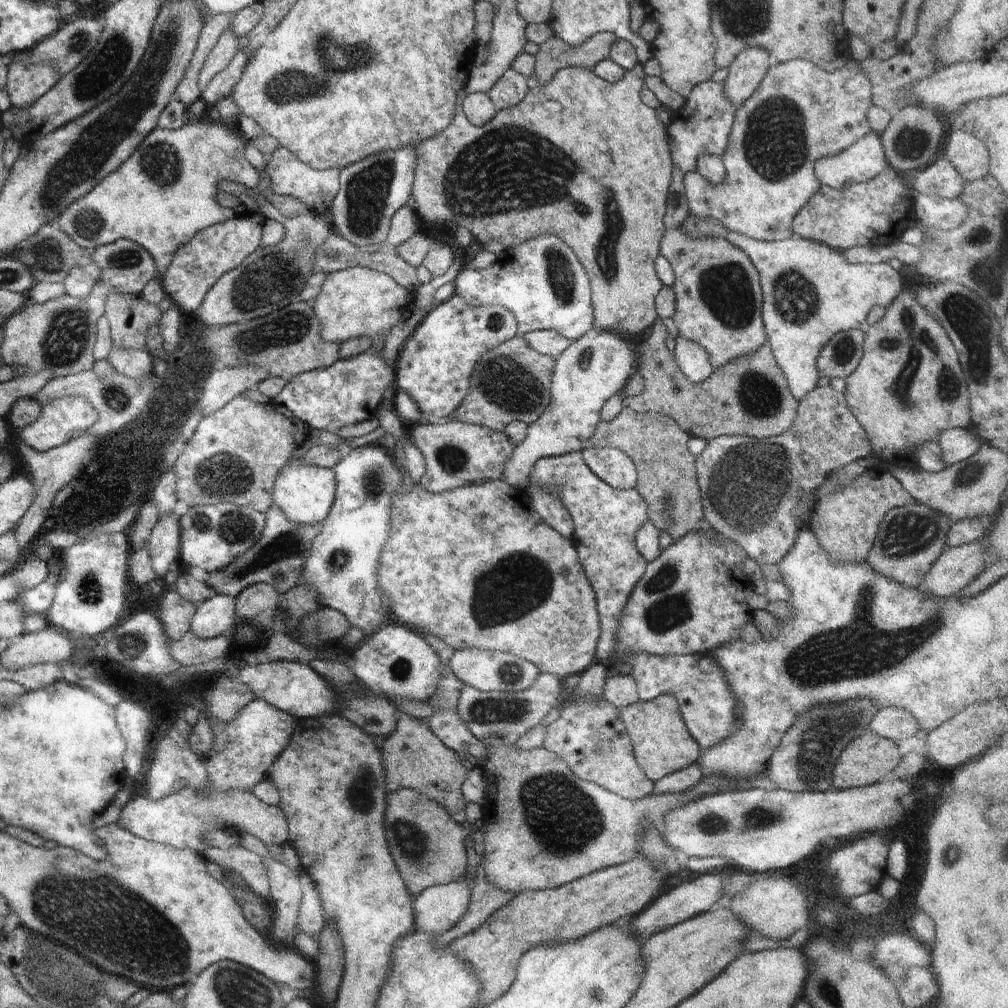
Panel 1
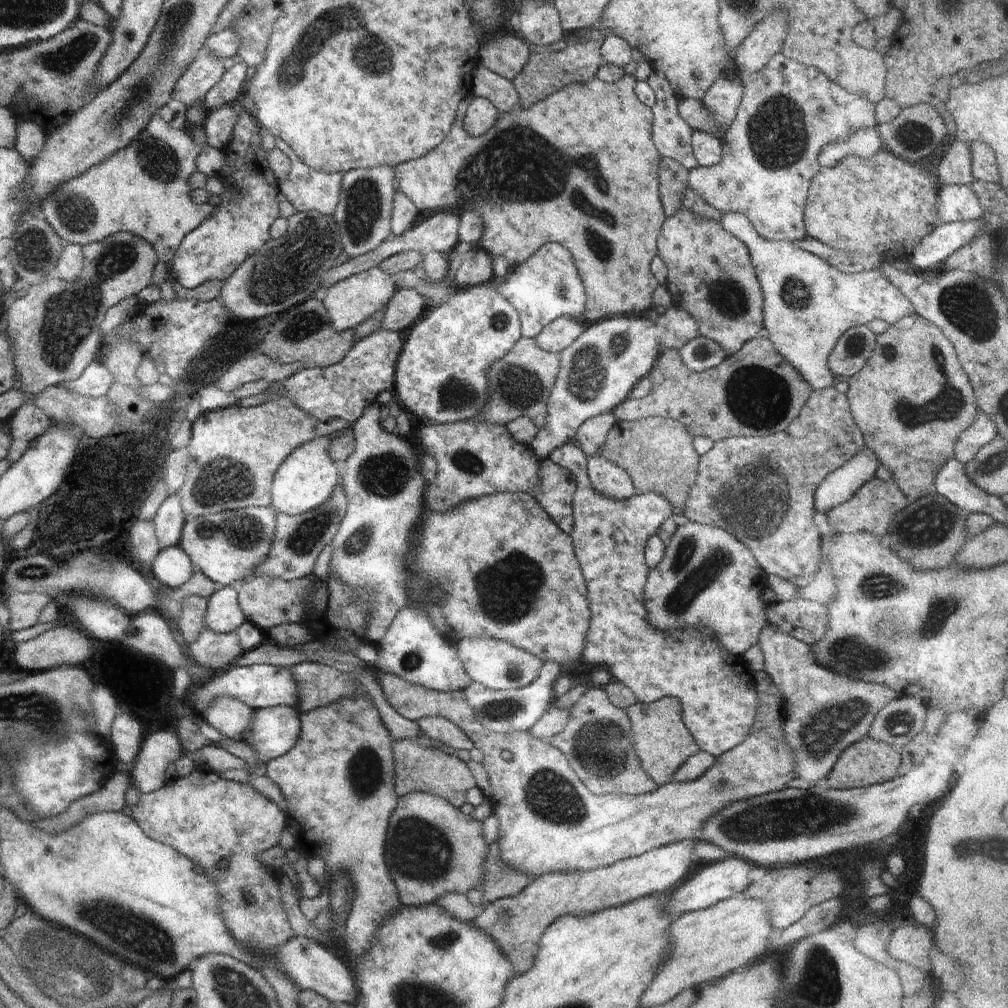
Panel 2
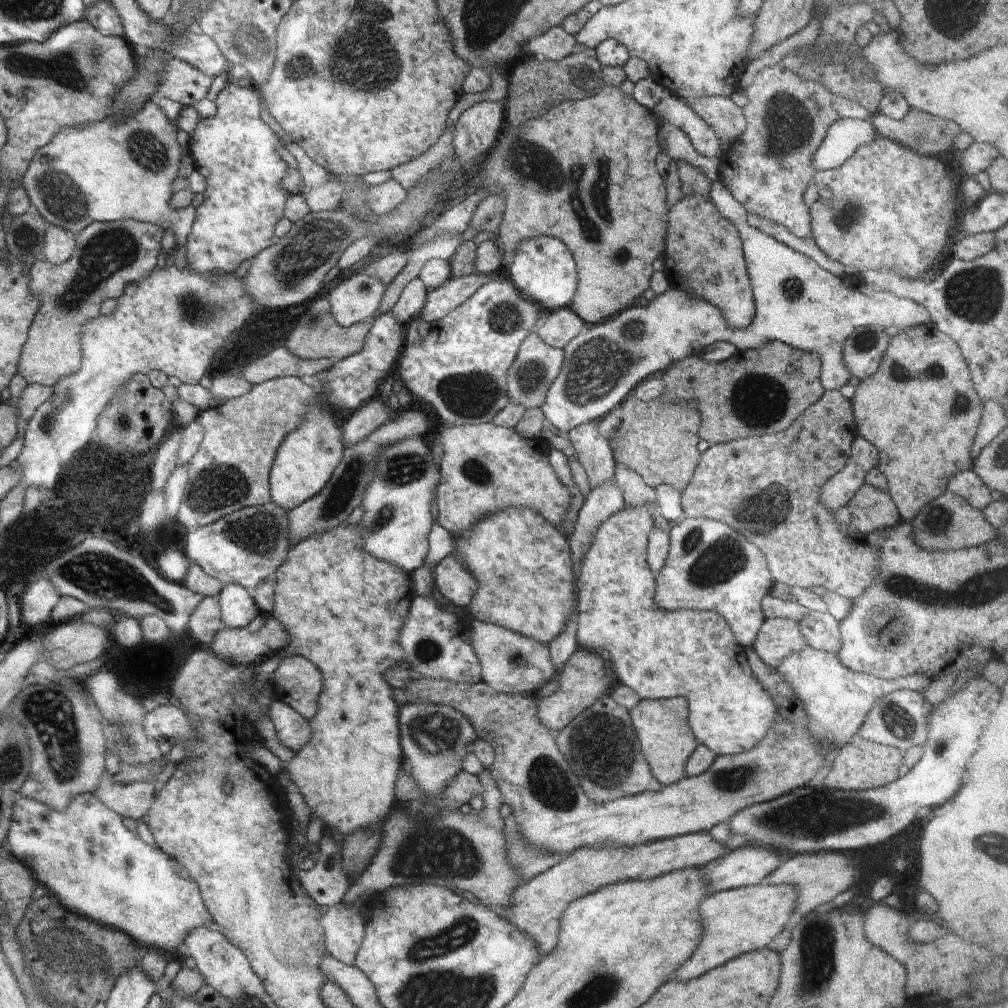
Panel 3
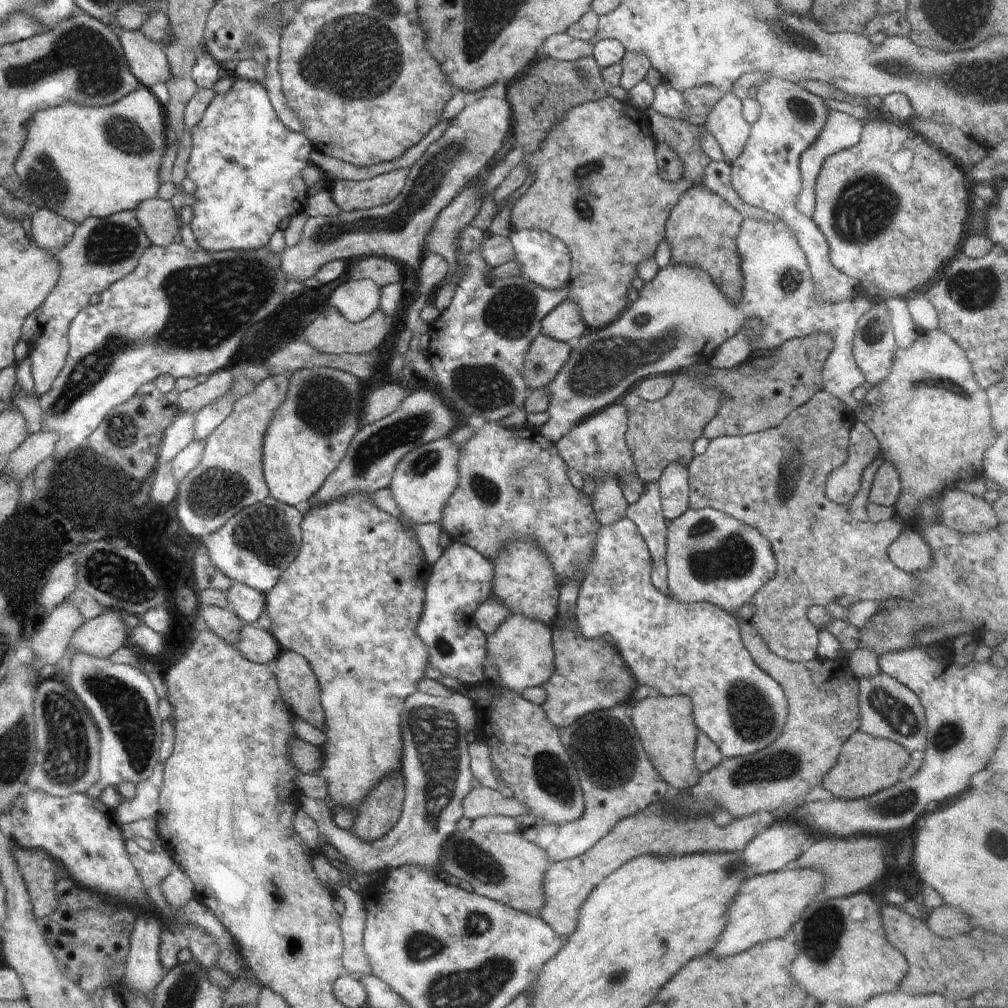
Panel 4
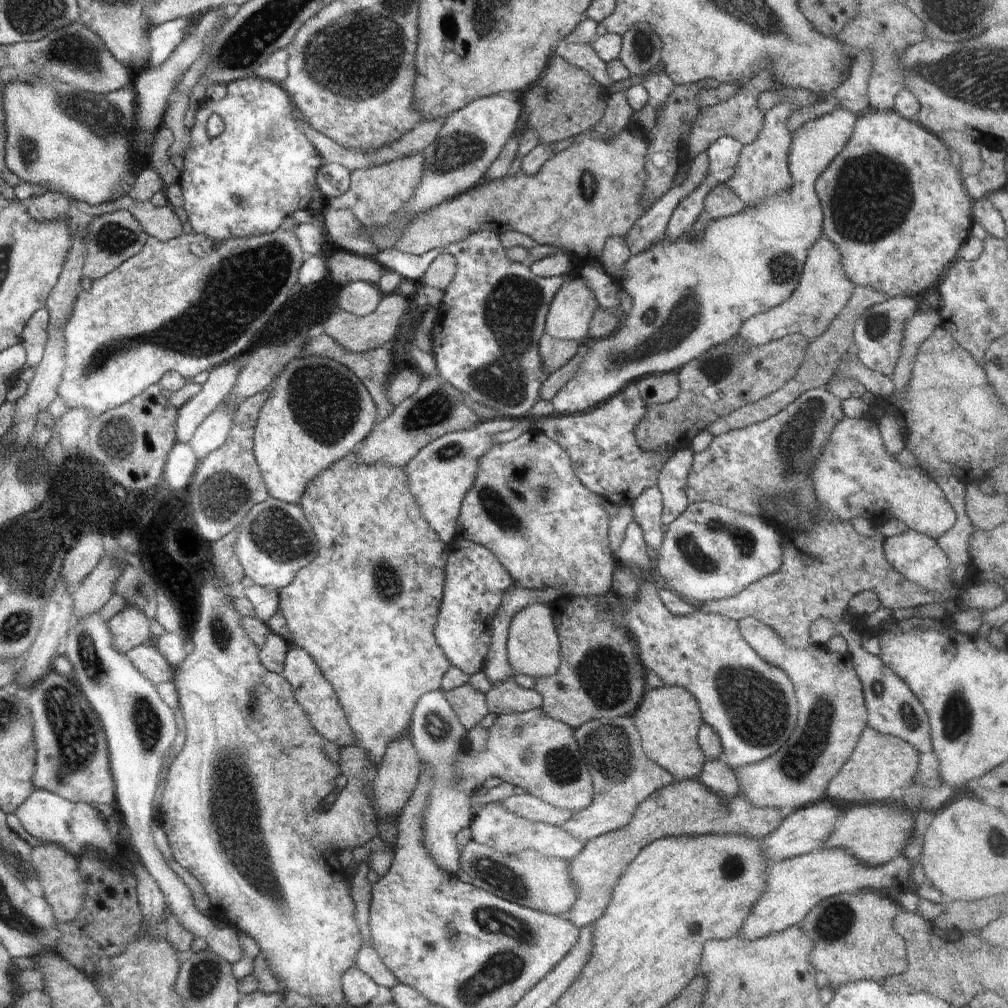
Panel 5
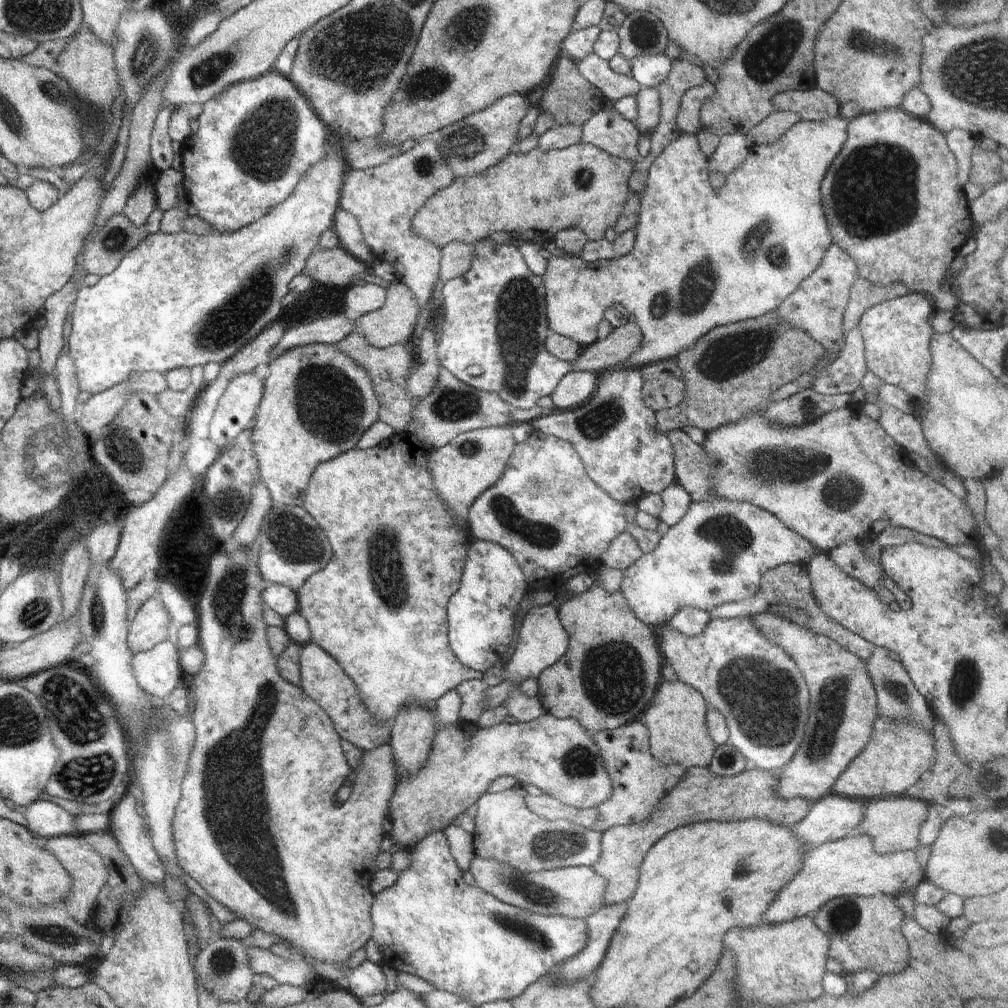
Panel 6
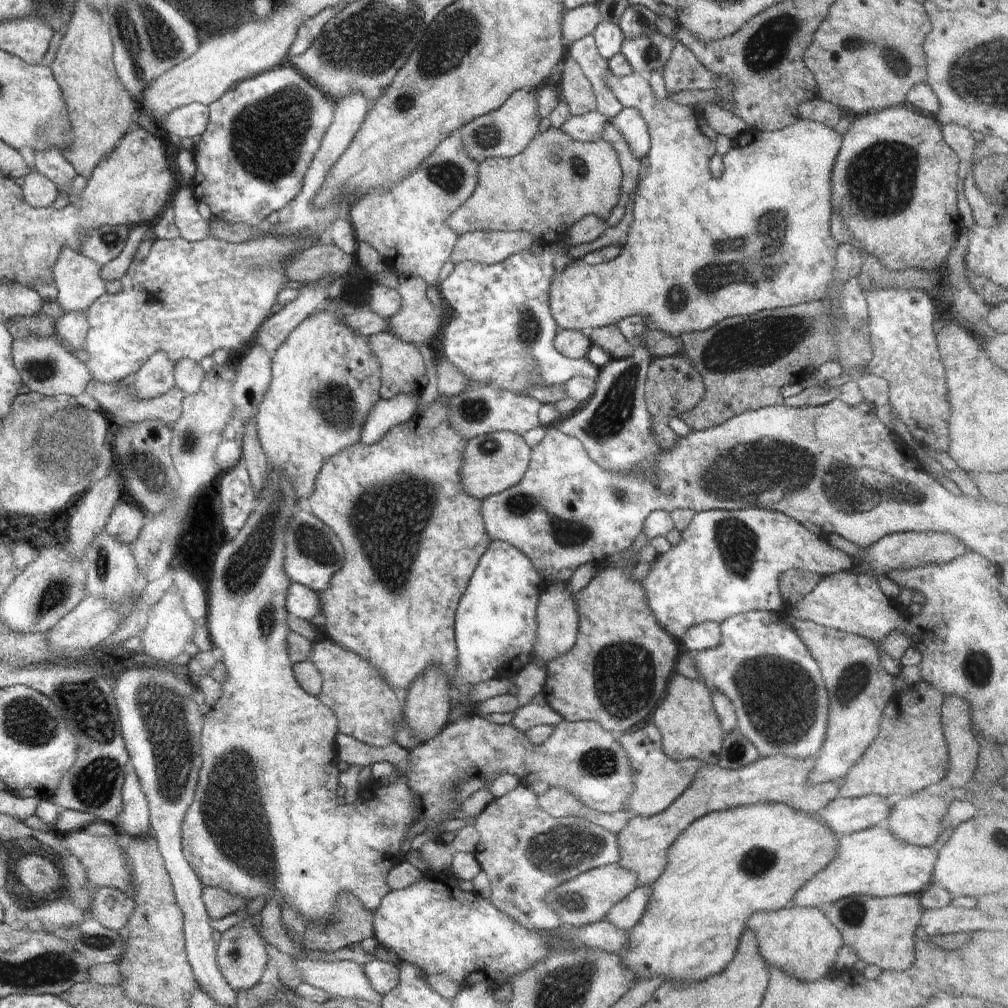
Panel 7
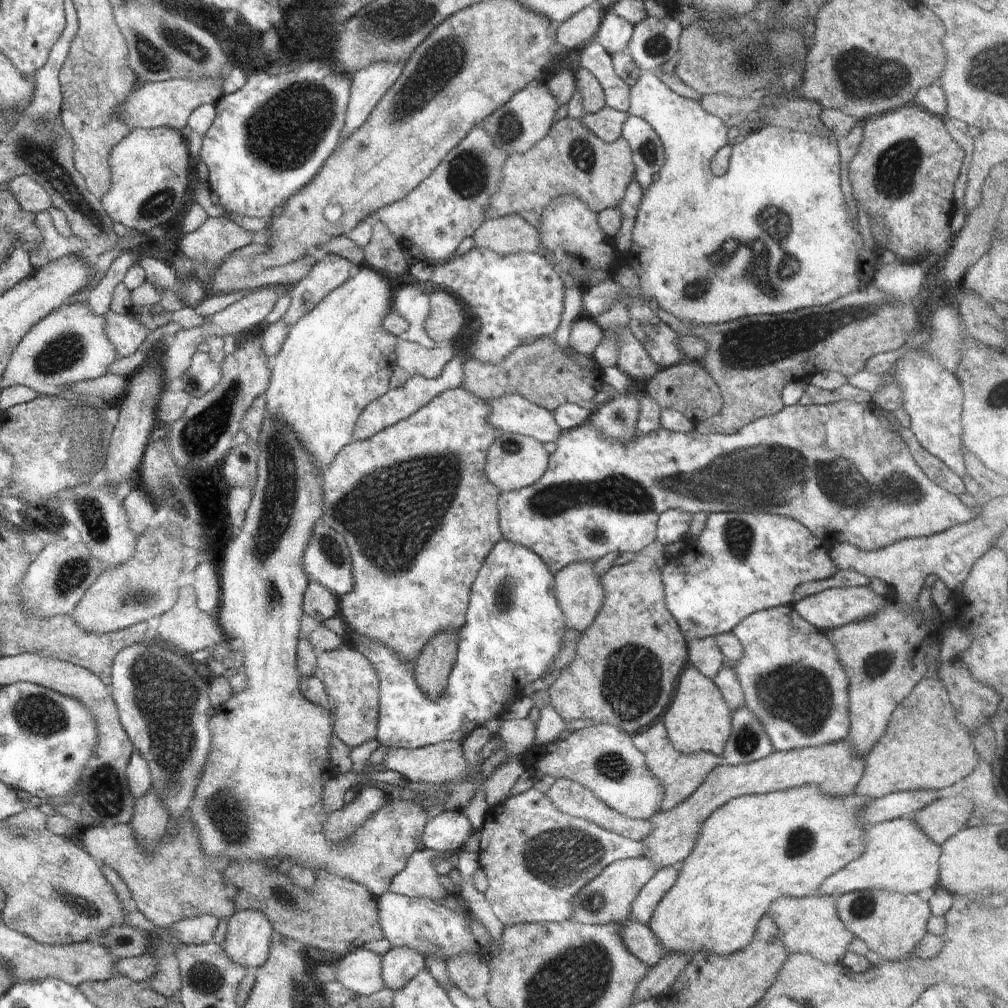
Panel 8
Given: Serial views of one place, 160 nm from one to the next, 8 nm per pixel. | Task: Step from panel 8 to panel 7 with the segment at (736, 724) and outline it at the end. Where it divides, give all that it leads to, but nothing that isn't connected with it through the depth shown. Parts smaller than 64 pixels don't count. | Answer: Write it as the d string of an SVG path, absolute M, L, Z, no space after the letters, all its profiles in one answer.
M736 730L724 734L718 765L723 769L734 770L752 764L760 757L757 748Z

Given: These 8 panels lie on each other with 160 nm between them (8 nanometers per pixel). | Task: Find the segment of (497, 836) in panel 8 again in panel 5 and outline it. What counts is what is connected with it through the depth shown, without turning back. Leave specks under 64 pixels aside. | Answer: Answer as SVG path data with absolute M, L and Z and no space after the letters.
M498 801L486 804L469 826L471 838L483 845L494 846L500 852L516 855L523 850L535 850L540 857L562 859L571 863L584 850L587 842L569 835L562 827L546 823L535 823L507 811Z

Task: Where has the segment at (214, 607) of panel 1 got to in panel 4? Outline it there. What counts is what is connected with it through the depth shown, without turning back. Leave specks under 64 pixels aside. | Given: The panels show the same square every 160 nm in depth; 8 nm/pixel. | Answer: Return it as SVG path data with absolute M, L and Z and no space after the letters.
M234 581L226 591L230 606L244 623L254 623L265 612L266 595L248 585Z

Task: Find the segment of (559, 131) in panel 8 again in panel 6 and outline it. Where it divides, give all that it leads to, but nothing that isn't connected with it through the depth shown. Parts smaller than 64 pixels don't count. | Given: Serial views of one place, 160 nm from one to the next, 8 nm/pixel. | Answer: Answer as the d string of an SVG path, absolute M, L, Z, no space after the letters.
M584 142L549 151L535 147L527 153L511 152L486 172L456 177L448 188L438 191L416 213L413 231L441 247L454 241L476 243L496 231L504 231L523 240L537 238L545 246L553 241L557 232L571 228L579 228L590 241L599 241L605 237L607 228L615 228L623 211L633 166L634 163L628 159L609 155L600 147Z

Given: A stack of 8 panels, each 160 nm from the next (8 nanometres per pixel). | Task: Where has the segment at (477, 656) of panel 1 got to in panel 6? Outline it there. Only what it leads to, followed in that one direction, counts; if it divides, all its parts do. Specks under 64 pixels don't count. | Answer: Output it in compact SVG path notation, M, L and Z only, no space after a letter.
M556 604L538 605L530 607L524 615L520 630L518 630L518 642L512 658L504 664L505 674L524 680L527 678L540 679L541 672L558 662L567 651L569 636L566 634L560 619Z

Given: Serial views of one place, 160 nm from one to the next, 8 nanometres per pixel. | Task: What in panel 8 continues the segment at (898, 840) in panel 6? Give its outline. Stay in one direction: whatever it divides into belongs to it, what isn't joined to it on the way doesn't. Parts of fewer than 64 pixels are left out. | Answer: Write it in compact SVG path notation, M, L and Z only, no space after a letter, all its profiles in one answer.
M960 794L948 798L940 797L934 804L916 812L914 820L932 842L942 844L960 828L967 826L973 808L972 801Z

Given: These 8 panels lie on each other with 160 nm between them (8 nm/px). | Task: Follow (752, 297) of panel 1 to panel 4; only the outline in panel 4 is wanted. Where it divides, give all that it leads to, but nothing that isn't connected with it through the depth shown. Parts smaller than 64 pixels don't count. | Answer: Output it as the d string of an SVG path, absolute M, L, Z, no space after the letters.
M694 184L680 195L665 224L665 238L671 248L673 262L701 268L734 304L740 300L744 284L736 244L743 220L743 216L719 194Z

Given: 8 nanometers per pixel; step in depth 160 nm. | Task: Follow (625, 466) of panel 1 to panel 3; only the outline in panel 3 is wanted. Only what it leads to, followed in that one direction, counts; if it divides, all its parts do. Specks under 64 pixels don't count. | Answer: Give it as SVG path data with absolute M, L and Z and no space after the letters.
M614 478L610 479L608 482L602 483L595 489L592 489L586 496L584 504L581 509L577 512L577 519L575 520L573 531L571 535L568 536L568 542L571 552L571 569L575 574L576 578L576 589L573 590L577 594L577 580L579 574L581 573L581 566L585 556L587 555L588 549L592 544L592 539L596 529L615 512L621 511L626 506L622 491L620 487L615 483Z

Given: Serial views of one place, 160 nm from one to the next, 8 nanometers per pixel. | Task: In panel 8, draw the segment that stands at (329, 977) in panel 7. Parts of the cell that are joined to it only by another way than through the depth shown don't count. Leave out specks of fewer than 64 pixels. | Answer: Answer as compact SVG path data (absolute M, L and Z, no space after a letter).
M358 948L335 960L335 980L357 996L369 996L385 988L381 975L381 956Z

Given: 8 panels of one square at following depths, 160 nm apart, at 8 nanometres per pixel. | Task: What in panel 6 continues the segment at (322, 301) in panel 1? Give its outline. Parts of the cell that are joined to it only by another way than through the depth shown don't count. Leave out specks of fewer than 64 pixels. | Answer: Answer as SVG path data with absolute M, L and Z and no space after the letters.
M352 283L345 288L346 310L354 315L371 313L384 306L387 289L373 283Z

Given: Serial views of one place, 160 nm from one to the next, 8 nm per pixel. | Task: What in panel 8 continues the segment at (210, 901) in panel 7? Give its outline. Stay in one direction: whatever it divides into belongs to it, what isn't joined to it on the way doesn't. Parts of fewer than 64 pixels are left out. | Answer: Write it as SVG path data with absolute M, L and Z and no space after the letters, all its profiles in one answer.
M234 861L223 872L224 878L237 890L237 910L260 911L270 921L273 930L284 939L292 938L302 942L306 950L327 950L335 955L346 955L356 940L368 944L385 938L379 925L379 910L376 898L368 889L350 879L345 879L328 871L316 871L316 889L305 891L298 886L288 873L270 869L264 861Z

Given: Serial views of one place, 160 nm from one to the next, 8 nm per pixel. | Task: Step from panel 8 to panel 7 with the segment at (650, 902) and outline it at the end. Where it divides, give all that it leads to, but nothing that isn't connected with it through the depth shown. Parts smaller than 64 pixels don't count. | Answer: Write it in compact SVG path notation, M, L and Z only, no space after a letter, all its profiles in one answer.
M642 885L636 887L626 898L617 902L607 914L606 921L622 930L629 931L633 926L639 923L648 904L652 885Z

